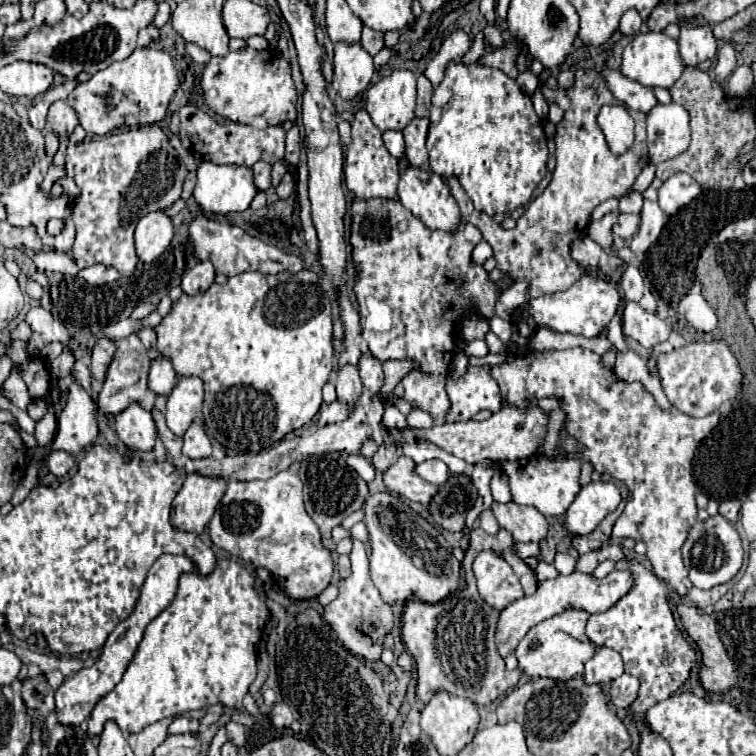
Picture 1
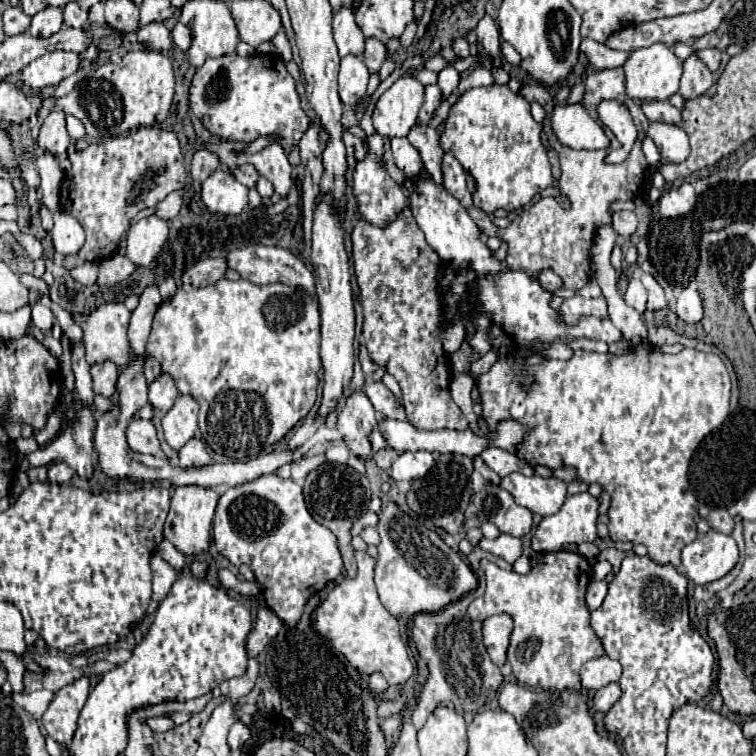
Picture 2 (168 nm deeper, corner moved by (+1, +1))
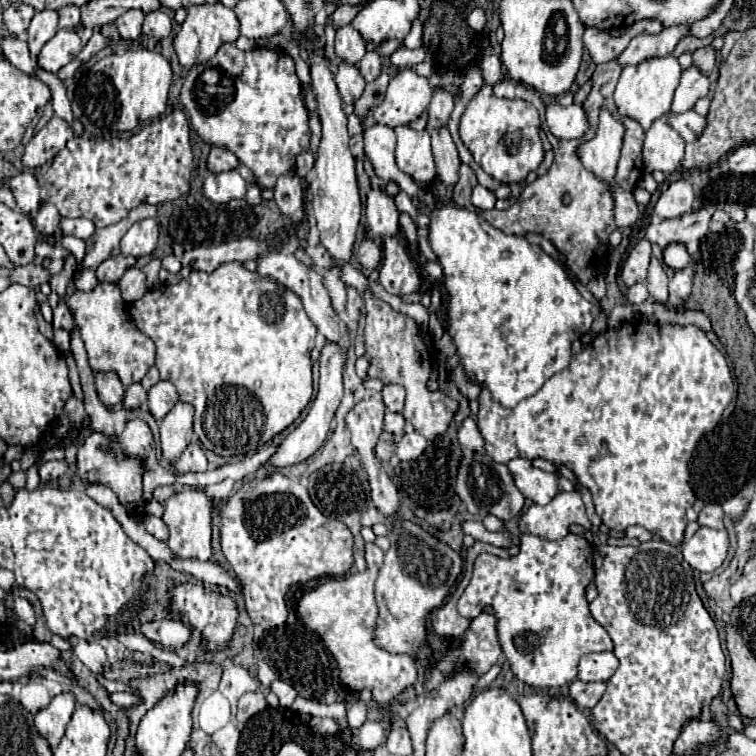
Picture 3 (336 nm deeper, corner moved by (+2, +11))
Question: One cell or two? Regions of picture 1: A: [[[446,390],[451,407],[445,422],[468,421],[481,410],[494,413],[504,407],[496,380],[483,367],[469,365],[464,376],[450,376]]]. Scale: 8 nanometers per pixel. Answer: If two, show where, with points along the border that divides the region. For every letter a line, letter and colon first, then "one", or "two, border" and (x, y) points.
A: one

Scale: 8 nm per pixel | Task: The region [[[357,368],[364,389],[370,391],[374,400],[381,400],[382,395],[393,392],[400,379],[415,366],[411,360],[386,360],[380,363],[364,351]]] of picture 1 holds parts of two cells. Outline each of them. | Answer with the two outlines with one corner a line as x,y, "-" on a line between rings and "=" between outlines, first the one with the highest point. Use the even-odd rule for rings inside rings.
364,351
357,368
364,389
369,390
373,396
377,396
385,381
385,374
379,360
=
386,360
381,363
381,366
385,374
385,381
380,393
377,396
373,396
374,400
381,400
383,394
393,392
400,379
404,378
410,370
415,369
411,360

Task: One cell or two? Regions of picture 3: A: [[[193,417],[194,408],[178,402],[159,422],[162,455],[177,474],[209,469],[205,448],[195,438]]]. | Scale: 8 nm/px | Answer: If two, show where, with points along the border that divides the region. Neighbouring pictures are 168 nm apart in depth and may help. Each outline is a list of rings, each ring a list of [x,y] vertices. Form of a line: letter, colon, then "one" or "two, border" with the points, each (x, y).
A: two, border (195, 441), (181, 453), (172, 465)

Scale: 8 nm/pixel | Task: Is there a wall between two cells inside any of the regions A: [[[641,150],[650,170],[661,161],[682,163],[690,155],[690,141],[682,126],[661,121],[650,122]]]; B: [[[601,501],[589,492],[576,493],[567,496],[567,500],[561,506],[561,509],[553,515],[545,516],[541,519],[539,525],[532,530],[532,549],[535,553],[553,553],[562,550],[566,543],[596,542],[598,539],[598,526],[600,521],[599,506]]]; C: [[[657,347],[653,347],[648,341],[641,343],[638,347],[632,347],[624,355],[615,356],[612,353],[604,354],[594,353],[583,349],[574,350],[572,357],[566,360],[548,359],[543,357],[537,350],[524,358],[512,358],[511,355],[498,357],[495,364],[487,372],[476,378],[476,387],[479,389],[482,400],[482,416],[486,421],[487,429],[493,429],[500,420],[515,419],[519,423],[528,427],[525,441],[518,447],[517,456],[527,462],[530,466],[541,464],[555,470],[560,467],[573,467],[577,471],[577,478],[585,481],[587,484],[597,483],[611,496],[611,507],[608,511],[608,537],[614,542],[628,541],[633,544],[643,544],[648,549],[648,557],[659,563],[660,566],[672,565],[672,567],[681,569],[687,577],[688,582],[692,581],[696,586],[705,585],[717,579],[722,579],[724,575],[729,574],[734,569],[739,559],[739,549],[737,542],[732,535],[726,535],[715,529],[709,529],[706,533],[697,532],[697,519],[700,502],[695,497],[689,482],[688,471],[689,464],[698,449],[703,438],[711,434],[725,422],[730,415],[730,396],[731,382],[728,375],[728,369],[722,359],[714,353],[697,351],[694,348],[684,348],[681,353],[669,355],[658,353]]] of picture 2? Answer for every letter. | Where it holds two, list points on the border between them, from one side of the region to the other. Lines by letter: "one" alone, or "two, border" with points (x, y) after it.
A: two, border (646, 136), (656, 146), (662, 160)
B: one
C: two, border (698, 533), (681, 550), (681, 568)

